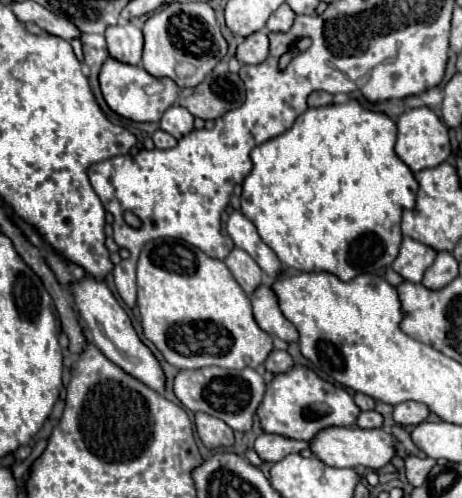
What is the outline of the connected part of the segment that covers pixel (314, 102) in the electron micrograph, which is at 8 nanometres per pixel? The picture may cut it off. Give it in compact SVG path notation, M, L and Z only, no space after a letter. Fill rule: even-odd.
M312 92L308 96L310 108L320 108L320 106L328 106L328 104L332 104L332 94L328 94L328 92Z

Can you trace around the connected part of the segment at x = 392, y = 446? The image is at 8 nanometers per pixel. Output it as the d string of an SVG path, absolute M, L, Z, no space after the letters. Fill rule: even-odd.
M352 426L352 428L326 428L310 444L312 444L312 452L316 454L316 458L320 458L328 466L334 466L334 468L364 466L364 468L370 468L370 470L380 470L388 462L394 460L398 442L392 434L384 432L382 428L380 430L364 430L364 428Z

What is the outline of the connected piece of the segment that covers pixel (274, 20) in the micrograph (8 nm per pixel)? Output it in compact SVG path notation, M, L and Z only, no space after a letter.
M282 4L282 6L270 16L266 28L268 28L268 32L288 32L288 30L292 28L292 24L294 24L294 18L296 18L296 14L292 12L292 8L290 8L288 4Z

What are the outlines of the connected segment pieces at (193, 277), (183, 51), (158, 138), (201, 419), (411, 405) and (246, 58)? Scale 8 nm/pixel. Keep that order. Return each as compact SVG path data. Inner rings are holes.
M160 238L142 248L136 274L136 304L144 336L172 366L180 370L204 366L258 368L274 350L272 338L254 322L248 296L222 260L214 260L186 242Z
M172 2L152 12L144 24L142 66L154 78L168 76L180 88L196 86L224 58L228 46L222 38L214 10L204 2Z
M156 130L152 134L152 140L154 140L156 148L174 148L176 146L176 138L172 138L170 134L166 134L164 130Z
M196 414L196 430L206 448L228 448L234 444L234 432L224 424L222 420L216 420L214 416Z
M402 402L394 406L394 420L402 426L418 426L426 422L430 416L430 408L422 402Z
M254 32L252 36L244 38L236 52L236 58L242 64L262 64L266 56L268 56L268 36L264 32Z

